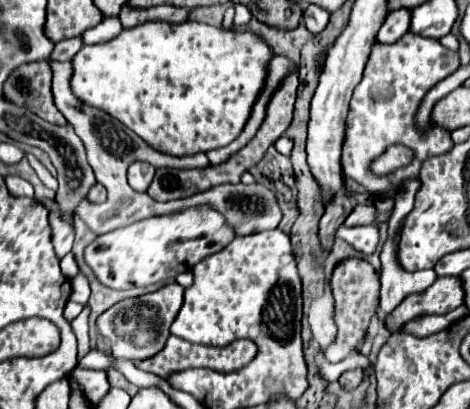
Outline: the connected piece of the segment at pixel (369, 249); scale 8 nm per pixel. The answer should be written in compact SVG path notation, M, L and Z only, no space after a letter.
M342 225L342 229L338 229L338 237L344 239L348 245L352 245L362 255L372 255L380 243L380 231L376 225L354 227L354 229Z

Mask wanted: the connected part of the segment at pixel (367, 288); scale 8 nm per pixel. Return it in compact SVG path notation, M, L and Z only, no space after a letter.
M346 259L342 261L330 279L332 285L332 293L336 299L336 325L338 325L338 337L336 341L322 351L322 357L338 363L344 357L348 357L352 351L356 351L366 333L368 333L368 325L370 319L378 313L378 299L380 299L380 271L376 271L368 261L360 261L360 259Z

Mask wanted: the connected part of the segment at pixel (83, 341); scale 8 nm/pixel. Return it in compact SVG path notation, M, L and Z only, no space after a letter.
M86 305L84 311L74 321L70 321L70 327L78 339L78 361L90 351L90 345L88 345L88 313L90 313L90 309Z

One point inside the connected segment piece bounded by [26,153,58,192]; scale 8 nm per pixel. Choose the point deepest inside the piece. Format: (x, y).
(45, 176)

